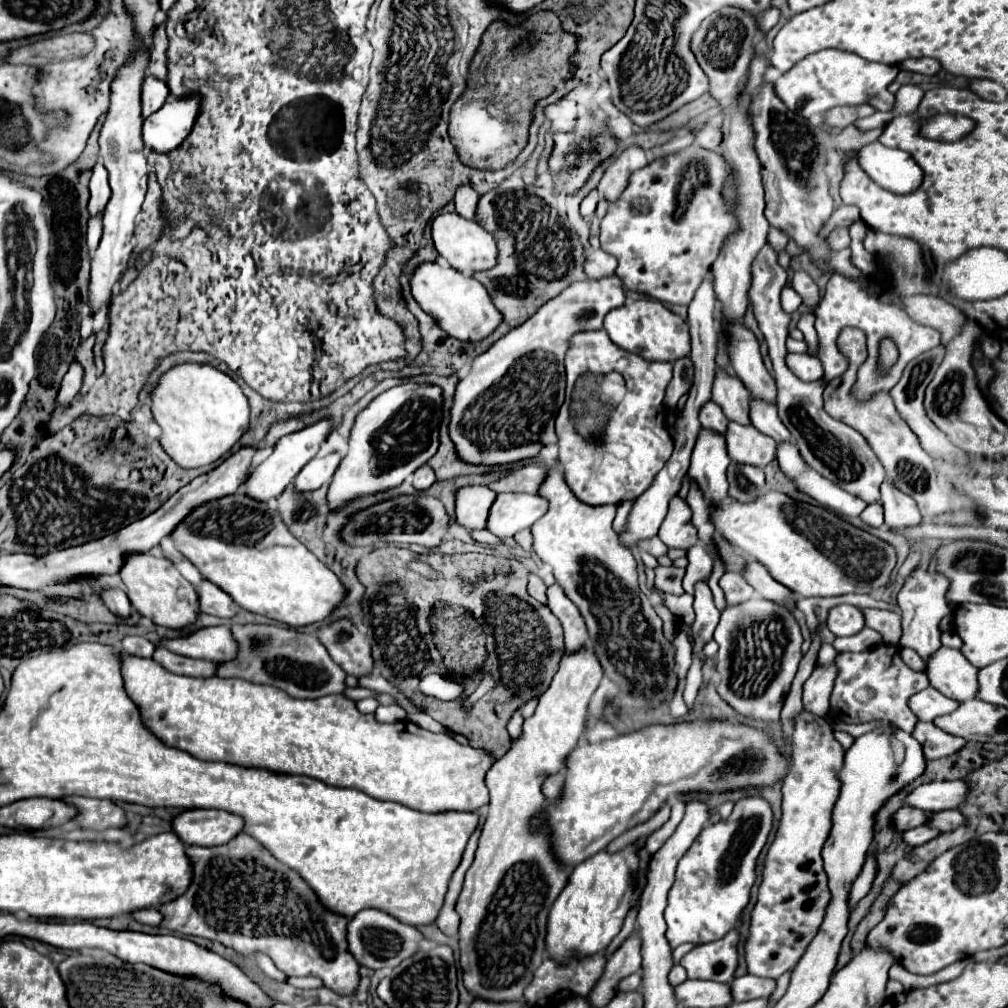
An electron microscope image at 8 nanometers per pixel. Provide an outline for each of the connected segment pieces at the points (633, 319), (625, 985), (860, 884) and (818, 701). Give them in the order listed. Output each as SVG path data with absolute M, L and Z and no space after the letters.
M637 299L625 303L611 311L605 317L605 331L611 341L629 353L637 353L649 361L667 361L673 363L691 353L689 347L689 323L683 321L677 313L665 309L661 301L655 299Z
M633 973L629 977L625 977L621 983L619 983L619 989L621 991L637 991L641 985L641 975L639 973Z
M867 859L859 877L853 881L853 887L851 887L851 893L849 893L849 907L853 907L861 897L867 895L871 881L873 881L873 875L875 875L875 863L873 863L873 859Z
M815 667L811 677L803 685L803 709L813 711L819 717L829 717L829 697L833 689L833 681L837 675L837 667Z

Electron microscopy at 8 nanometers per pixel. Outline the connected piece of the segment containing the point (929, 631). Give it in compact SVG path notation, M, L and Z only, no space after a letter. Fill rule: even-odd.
M915 569L907 583L903 585L903 589L899 591L897 597L897 605L901 609L901 617L903 617L903 635L899 645L901 647L911 647L913 651L919 653L919 657L929 663L929 655L933 655L933 651L937 651L941 647L941 633L939 633L939 623L943 617L947 617L951 613L949 603L945 601L945 591L949 587L949 581L943 575L935 575L923 569Z

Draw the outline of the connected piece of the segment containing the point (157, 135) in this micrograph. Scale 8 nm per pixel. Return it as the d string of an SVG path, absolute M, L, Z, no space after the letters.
M189 93L181 99L167 99L167 103L149 119L143 121L143 143L155 153L169 153L177 149L185 135L193 129L199 115L201 95Z

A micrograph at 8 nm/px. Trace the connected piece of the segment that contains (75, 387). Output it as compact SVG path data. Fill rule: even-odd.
M73 363L71 369L67 371L67 375L61 383L59 395L55 399L57 407L69 407L69 403L73 403L73 399L77 397L79 389L81 389L81 383L83 383L83 369L77 363Z

